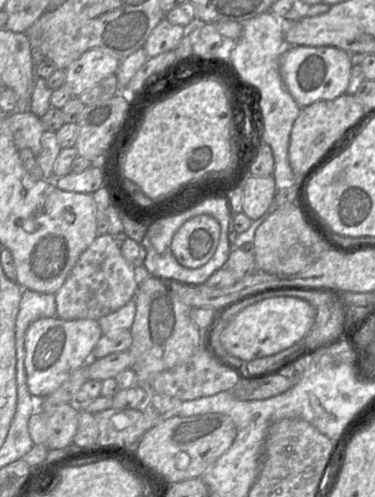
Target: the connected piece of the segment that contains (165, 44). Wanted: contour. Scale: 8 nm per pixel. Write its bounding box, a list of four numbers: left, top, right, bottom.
[143,17,187,58]

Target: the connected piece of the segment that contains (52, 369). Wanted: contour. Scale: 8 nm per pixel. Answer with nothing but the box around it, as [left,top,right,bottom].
[25,316,102,398]

